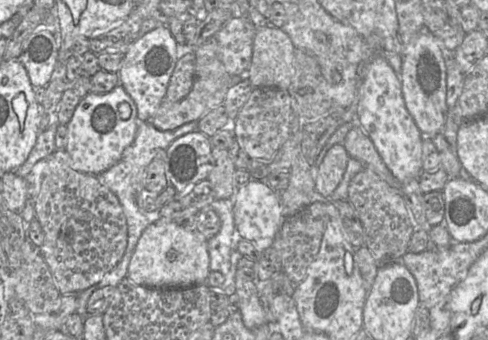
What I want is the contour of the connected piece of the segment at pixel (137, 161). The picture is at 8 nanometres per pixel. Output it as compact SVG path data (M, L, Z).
M140 121L135 139L133 143L125 149L121 159L108 170L97 175L99 181L110 191L112 191L121 203L127 222L128 242L126 251L120 262L111 271L107 272L97 284L77 293L79 296L77 298L76 313L80 314L82 317L86 317L88 315L87 304L93 292L106 286L117 286L120 281L126 278L129 262L141 234L147 226L157 221L161 217L159 211L142 212L137 203L138 195L145 190L144 181L146 178L147 166L153 160L157 151L163 149L166 150L177 138L197 130L197 121L184 124L175 130L169 131L160 131L149 122Z

